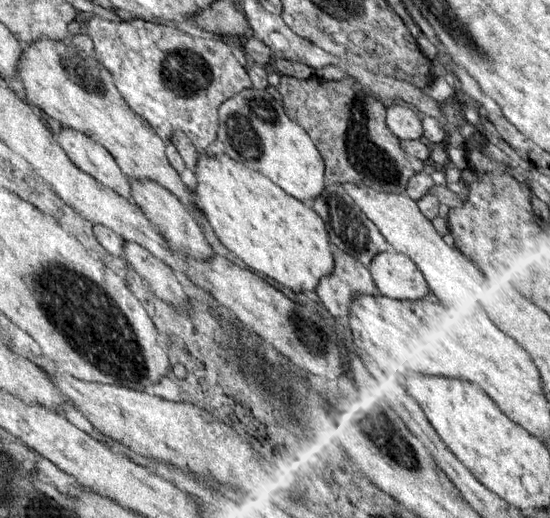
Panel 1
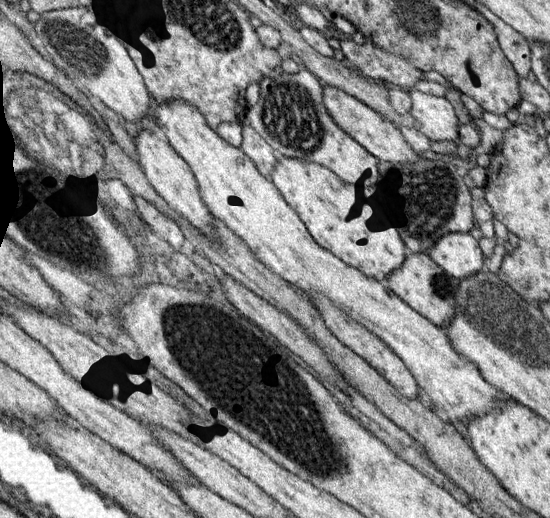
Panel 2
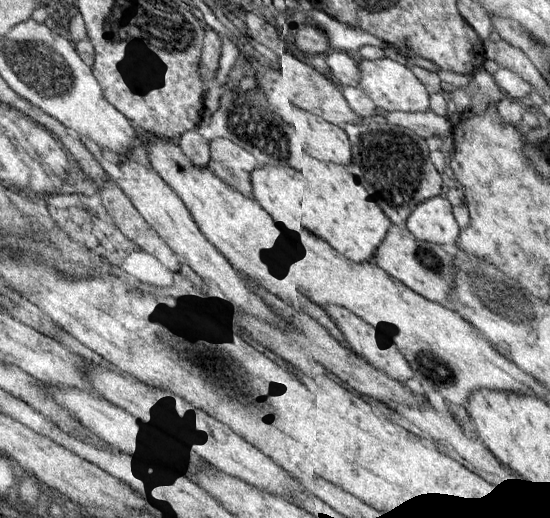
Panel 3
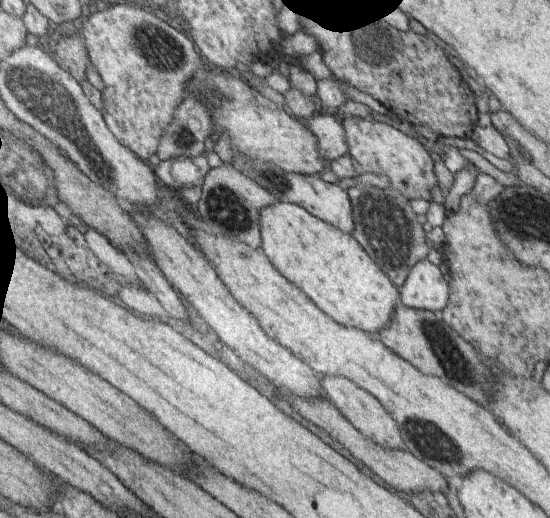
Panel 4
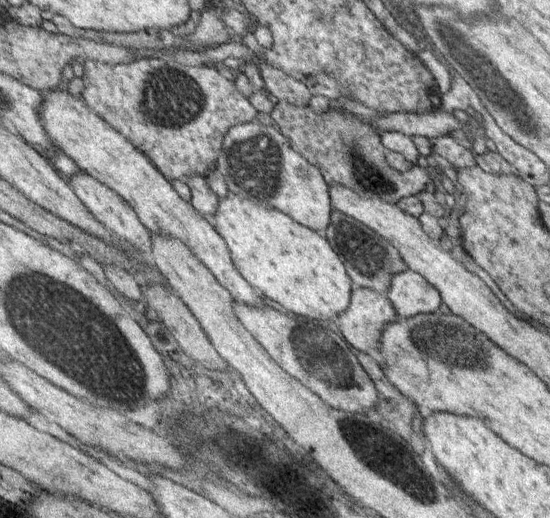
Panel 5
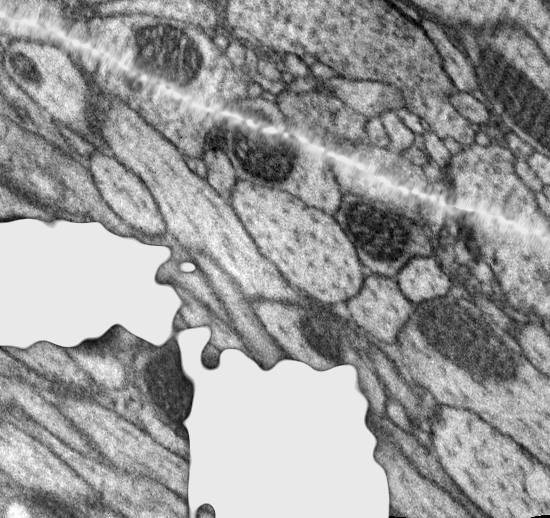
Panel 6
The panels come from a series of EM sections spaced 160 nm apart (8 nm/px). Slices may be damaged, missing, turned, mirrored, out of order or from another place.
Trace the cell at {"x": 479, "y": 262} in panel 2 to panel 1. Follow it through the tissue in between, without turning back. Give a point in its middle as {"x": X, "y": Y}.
{"x": 394, "y": 275}

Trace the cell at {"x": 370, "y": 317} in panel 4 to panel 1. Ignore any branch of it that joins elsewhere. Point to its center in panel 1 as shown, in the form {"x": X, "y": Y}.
{"x": 275, "y": 234}

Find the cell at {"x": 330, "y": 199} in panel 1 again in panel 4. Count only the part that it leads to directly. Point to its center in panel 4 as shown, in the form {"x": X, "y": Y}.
{"x": 386, "y": 228}

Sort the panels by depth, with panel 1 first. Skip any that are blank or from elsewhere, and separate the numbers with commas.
1, 5, 6, 2, 3, 4

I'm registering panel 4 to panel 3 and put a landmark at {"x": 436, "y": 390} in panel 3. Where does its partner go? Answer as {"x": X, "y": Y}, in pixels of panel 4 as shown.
{"x": 421, "y": 454}

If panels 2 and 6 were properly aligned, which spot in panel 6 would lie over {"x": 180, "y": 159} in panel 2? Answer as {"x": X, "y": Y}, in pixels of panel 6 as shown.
{"x": 149, "y": 197}

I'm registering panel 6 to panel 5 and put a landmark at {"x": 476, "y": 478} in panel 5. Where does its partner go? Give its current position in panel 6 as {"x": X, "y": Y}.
{"x": 468, "y": 463}

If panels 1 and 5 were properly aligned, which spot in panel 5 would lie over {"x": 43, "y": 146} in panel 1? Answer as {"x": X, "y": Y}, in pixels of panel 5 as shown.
{"x": 46, "y": 183}

